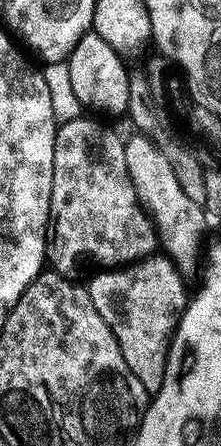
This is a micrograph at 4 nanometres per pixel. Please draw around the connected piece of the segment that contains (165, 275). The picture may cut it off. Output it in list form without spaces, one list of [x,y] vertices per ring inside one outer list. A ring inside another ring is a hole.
[[[153,255],[123,267],[108,267],[96,271],[92,282],[87,282],[88,297],[94,303],[98,315],[106,319],[110,331],[114,331],[114,339],[118,339],[118,347],[122,347],[122,359],[126,359],[126,367],[134,371],[138,383],[146,387],[149,395],[154,395],[162,387],[162,379],[166,375],[168,348],[172,346],[172,337],[176,333],[176,325],[180,315],[190,300],[189,290],[184,290],[185,274],[177,269],[171,257]]]

